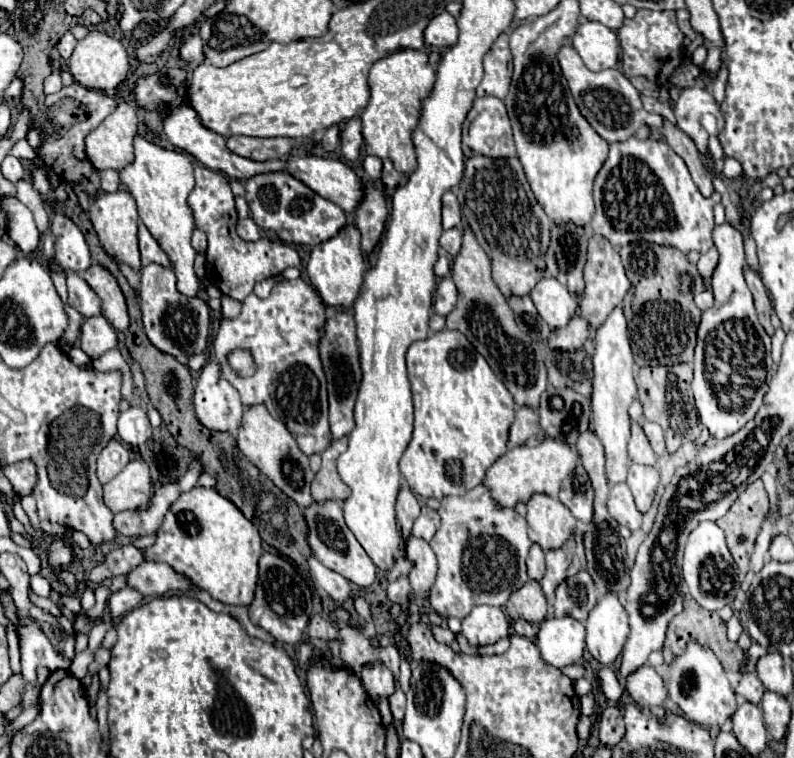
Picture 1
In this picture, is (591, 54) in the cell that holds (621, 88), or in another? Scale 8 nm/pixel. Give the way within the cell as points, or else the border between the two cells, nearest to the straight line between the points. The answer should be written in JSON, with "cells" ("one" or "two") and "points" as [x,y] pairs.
{"cells":"two","points":[[573,47],[575,48],[575,51],[577,51],[577,53],[581,56],[583,63],[591,71],[597,72],[604,71],[605,69],[619,67]]}

